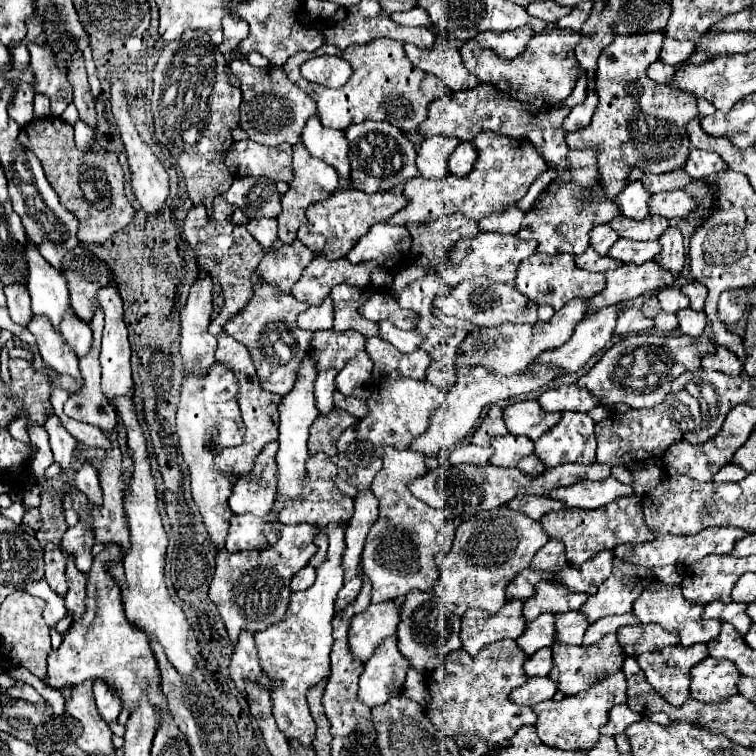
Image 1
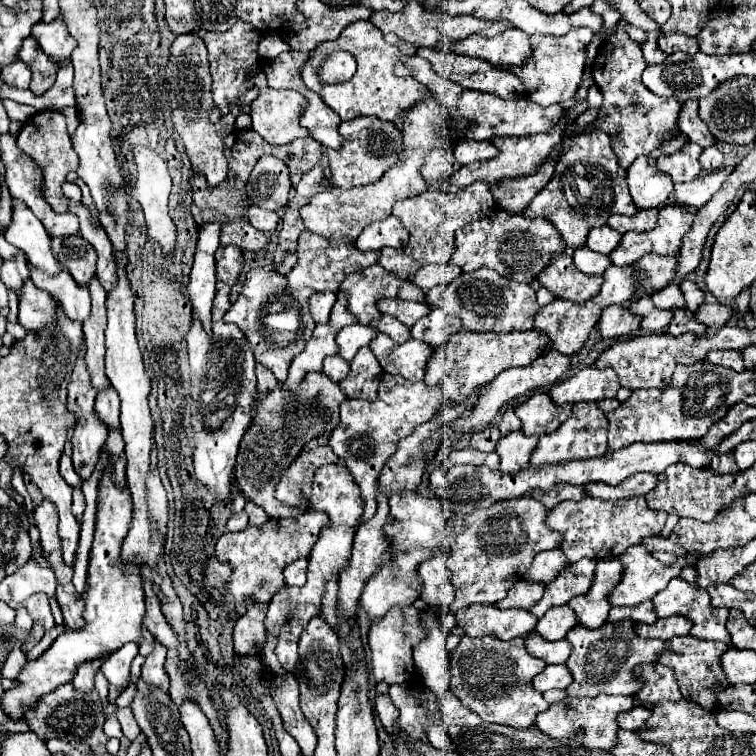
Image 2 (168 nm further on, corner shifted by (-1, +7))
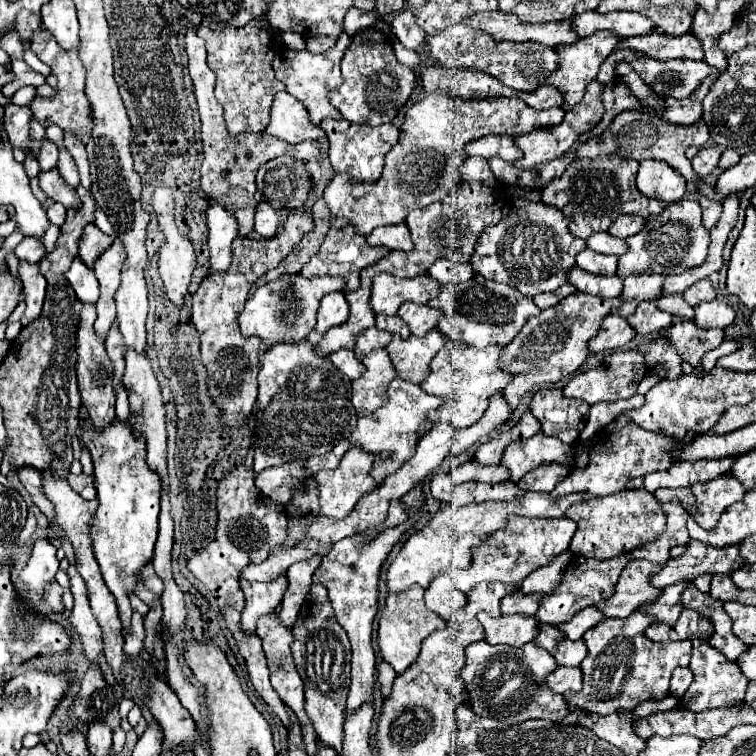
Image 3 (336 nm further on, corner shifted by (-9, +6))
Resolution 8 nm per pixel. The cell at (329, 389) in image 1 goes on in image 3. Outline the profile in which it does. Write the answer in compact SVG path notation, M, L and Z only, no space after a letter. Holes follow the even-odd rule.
M341 349L341 351L333 351L333 355L329 355L331 363L341 371L345 373L349 379L357 379L363 375L365 371L365 365L355 357L353 351L349 349Z

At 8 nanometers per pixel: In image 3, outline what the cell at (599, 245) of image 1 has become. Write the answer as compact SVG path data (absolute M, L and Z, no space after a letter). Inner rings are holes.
M593 233L587 239L587 247L595 253L605 253L605 255L623 255L627 251L627 243L609 235L609 233Z

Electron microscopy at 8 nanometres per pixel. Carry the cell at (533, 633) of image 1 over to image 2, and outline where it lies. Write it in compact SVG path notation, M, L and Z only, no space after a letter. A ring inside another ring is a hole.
M553 606L545 612L543 618L539 618L537 628L533 632L541 634L541 638L545 640L563 640L565 634L577 624L577 616L569 606Z

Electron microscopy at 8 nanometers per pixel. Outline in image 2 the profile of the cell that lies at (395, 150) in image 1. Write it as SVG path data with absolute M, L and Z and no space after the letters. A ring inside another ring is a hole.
M361 116L341 122L339 134L343 136L341 150L327 150L331 162L331 184L341 188L365 186L377 182L385 170L399 162L401 154L401 130L393 122L383 122L373 116Z

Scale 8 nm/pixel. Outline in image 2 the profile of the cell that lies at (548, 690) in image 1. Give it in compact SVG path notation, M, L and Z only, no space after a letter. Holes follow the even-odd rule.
M545 666L545 670L533 678L533 688L537 692L547 692L551 688L567 688L571 682L573 678L567 666Z

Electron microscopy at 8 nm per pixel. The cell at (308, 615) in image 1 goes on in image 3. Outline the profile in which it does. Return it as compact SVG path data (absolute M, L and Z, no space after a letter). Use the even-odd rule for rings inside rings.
M351 447L337 469L333 471L319 471L315 477L317 477L317 483L319 483L319 501L321 501L321 513L335 513L337 517L345 517L347 513L353 511L355 503L367 493L367 491L373 491L377 487L375 479L369 475L369 471L373 469L373 463L381 461L381 459L387 459L387 455L369 455L365 451L361 451L361 447Z

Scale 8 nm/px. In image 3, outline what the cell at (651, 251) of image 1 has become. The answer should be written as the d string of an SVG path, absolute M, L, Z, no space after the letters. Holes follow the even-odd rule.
M681 199L677 203L669 203L663 213L649 215L645 219L645 227L625 239L629 249L619 257L617 275L643 275L643 273L659 273L659 275L677 275L691 267L701 265L707 259L709 247L709 231L701 223L701 207L693 199Z

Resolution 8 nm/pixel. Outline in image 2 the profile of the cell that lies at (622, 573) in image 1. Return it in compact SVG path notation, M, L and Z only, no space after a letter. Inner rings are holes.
M629 546L629 550L625 550L625 554L621 554L621 558L617 558L623 564L623 574L621 574L619 584L609 592L609 602L613 606L637 606L645 600L651 600L659 590L663 590L667 586L667 582L671 578L679 576L683 566L695 564L697 558L699 558L697 554L689 554L685 558L679 558L675 564L665 566L657 558L653 558L643 546Z

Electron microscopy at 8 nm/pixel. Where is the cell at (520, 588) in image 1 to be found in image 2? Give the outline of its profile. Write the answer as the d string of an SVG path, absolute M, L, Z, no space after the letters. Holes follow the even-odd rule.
M521 578L521 582L517 582L517 586L513 586L513 590L509 590L509 594L495 606L529 610L537 600L541 600L541 594L543 594L541 582L529 582L529 580Z

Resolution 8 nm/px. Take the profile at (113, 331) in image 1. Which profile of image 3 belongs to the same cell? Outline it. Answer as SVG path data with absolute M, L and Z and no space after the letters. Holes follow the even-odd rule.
M57 169L41 171L41 173L37 175L37 179L39 179L39 187L43 189L43 193L45 193L47 197L51 197L53 201L63 203L65 207L77 207L77 205L79 205L77 191L63 181L63 177L59 175Z

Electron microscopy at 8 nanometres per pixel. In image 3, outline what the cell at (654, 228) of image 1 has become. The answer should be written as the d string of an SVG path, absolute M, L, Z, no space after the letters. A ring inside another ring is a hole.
M621 215L619 219L615 219L615 223L609 227L609 233L613 237L619 239L627 239L629 235L635 235L637 231L641 231L645 219L637 217L637 215Z

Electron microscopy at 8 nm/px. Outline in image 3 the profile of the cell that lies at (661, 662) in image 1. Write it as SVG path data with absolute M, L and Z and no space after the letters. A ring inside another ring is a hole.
M693 639L693 653L691 653L689 669L693 671L693 683L681 697L681 705L685 709L699 713L705 709L715 709L715 707L733 707L743 701L749 681L745 679L737 663L727 661L725 655L721 655L709 643L703 643L701 639Z

